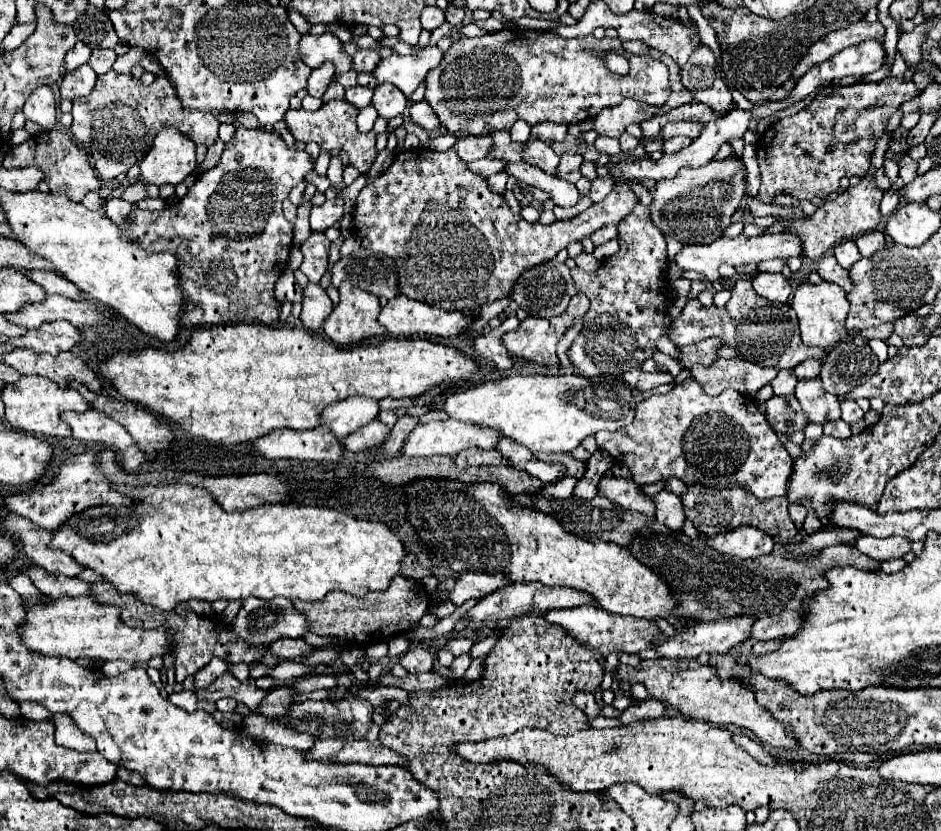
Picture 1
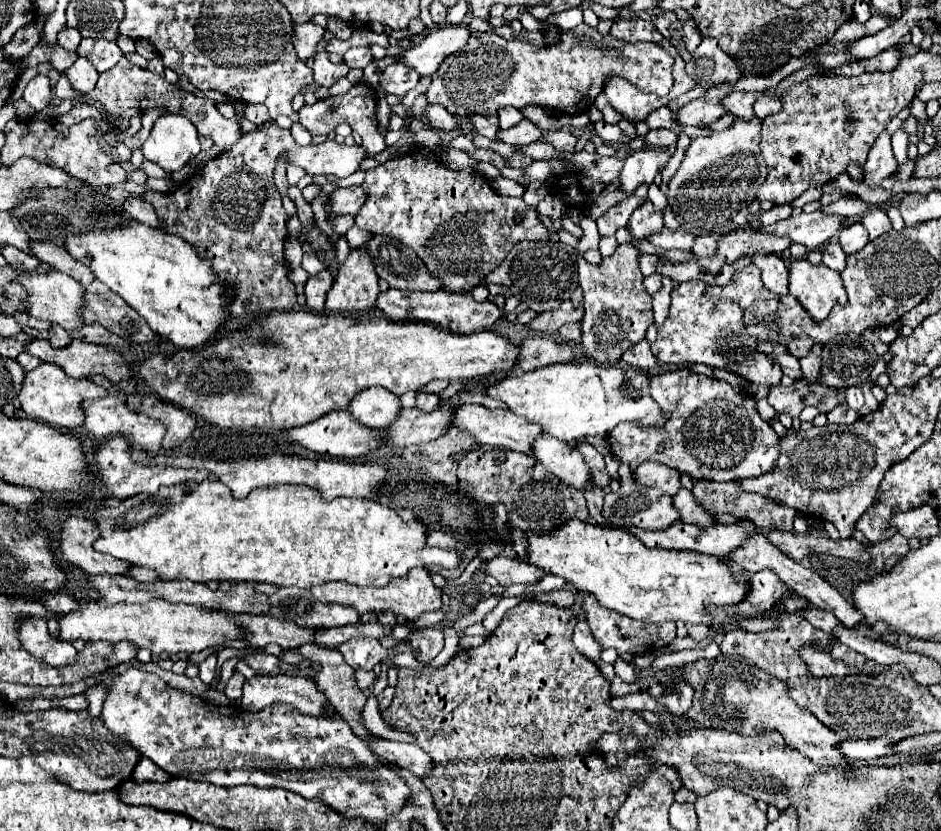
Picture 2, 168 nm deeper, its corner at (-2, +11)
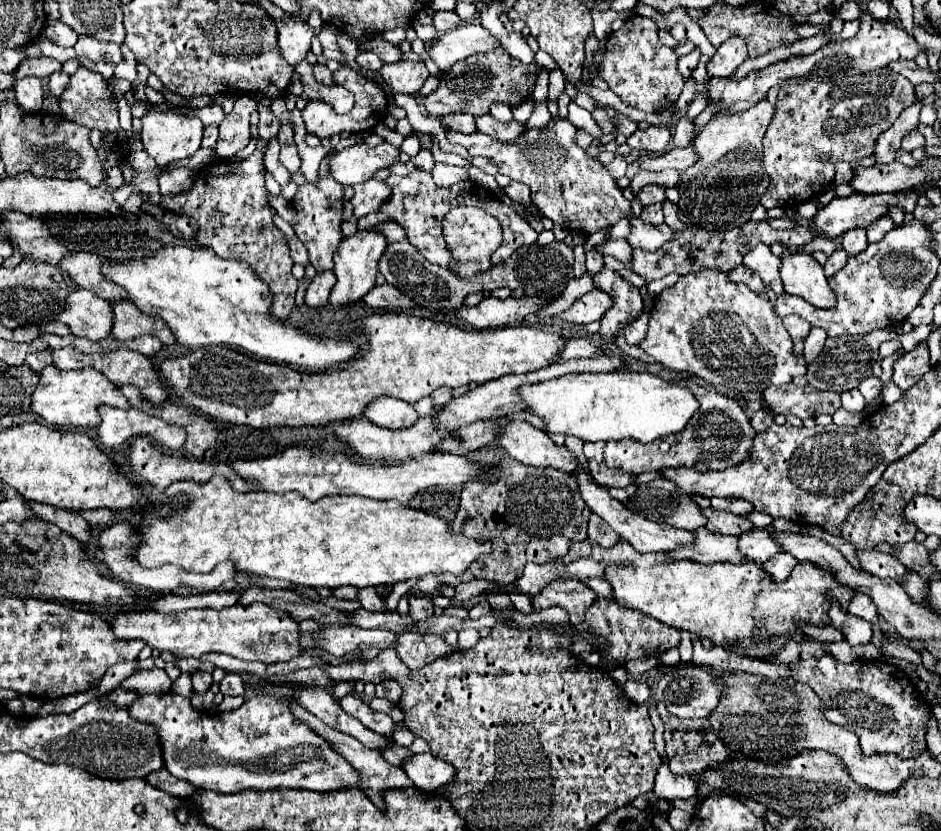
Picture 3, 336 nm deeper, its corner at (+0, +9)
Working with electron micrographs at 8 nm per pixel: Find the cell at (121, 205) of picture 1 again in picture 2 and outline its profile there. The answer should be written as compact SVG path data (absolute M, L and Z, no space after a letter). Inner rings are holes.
M127 197L123 203L123 211L127 211L133 219L137 219L139 223L147 223L149 227L159 227L161 221L157 219L151 203L137 199L137 197Z

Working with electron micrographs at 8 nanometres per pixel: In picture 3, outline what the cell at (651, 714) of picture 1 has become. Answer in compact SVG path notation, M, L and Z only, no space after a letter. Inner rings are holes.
M689 665L689 667L681 667L681 671L665 673L661 681L655 685L653 699L663 701L665 707L681 719L697 719L697 717L709 717L713 713L713 709L719 705L723 691L725 691L725 683L721 683L711 673L711 669Z

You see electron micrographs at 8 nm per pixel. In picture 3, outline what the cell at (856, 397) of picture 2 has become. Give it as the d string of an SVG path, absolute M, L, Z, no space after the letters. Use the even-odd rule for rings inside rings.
M851 389L847 393L841 395L841 401L843 401L843 409L847 411L853 411L853 413L861 413L865 409L865 399L863 395L859 393L859 389Z

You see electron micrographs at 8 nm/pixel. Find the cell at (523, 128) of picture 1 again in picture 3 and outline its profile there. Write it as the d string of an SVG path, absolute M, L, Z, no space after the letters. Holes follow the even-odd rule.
M493 103L493 105L489 107L489 111L491 111L491 115L493 115L497 121L511 121L511 119L513 119L511 107L505 105L505 103Z

